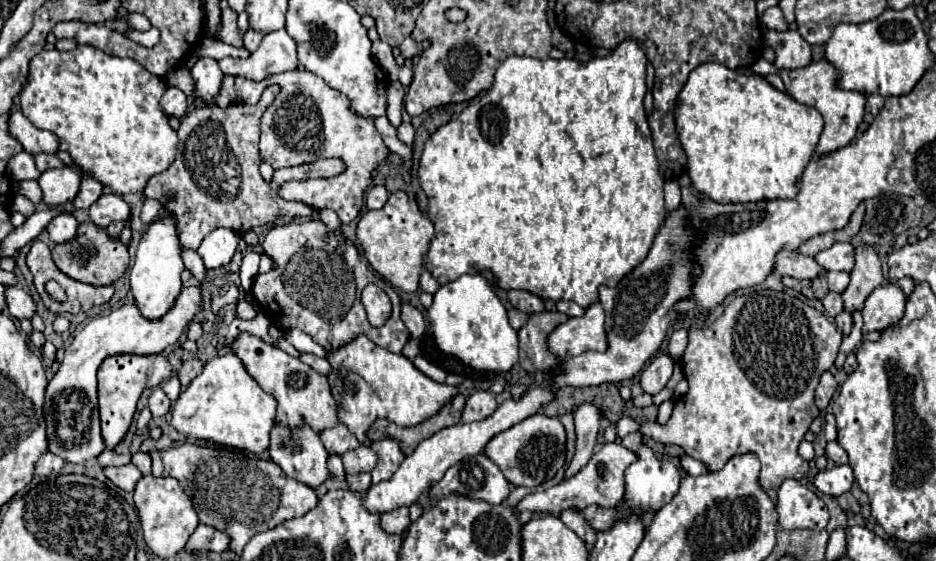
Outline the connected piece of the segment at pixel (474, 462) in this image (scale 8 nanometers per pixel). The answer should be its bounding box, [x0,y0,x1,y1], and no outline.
[431,455,511,505]

